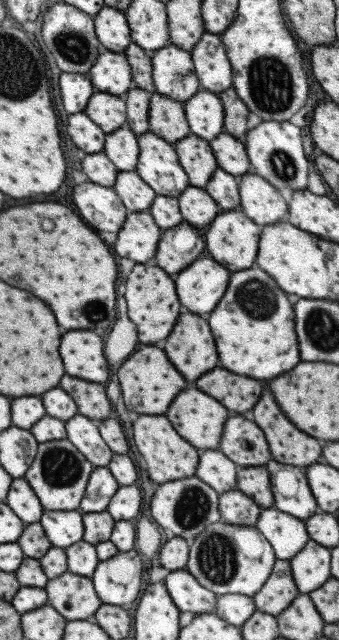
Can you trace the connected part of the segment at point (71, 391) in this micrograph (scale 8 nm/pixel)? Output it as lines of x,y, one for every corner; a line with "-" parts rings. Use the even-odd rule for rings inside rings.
63,375
59,383
59,387
75,401
77,411
96,422
111,417
109,415
111,405
105,397
104,386
105,384
87,383
69,375

